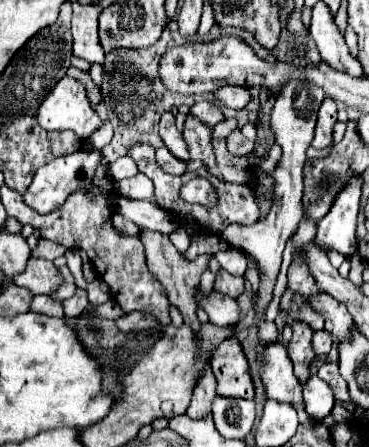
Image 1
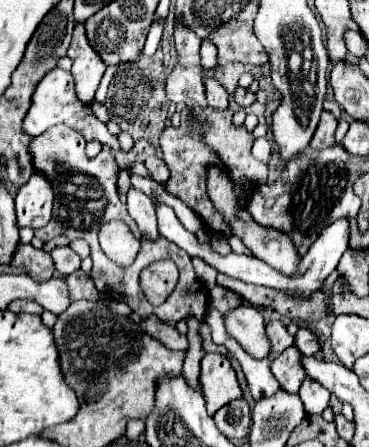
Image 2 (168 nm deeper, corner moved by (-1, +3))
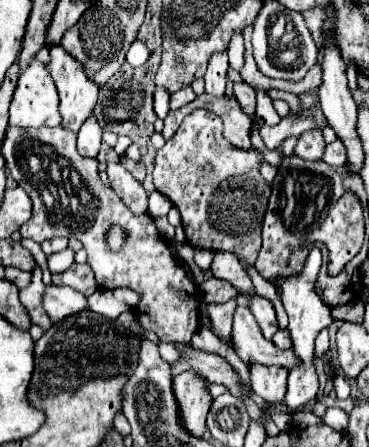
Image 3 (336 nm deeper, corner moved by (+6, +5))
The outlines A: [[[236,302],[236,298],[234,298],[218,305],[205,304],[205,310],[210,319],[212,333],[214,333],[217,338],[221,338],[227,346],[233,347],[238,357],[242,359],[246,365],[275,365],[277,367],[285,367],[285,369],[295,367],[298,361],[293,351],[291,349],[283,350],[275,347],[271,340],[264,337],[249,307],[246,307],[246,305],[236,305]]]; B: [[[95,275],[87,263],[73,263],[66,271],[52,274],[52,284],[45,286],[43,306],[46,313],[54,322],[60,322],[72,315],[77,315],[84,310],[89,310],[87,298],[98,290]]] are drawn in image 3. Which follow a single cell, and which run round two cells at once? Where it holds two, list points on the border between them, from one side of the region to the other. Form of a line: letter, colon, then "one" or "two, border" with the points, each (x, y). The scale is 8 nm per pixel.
A: two, border (237, 305), (232, 315), (232, 346)
B: two, border (52, 284), (71, 286), (86, 298)

